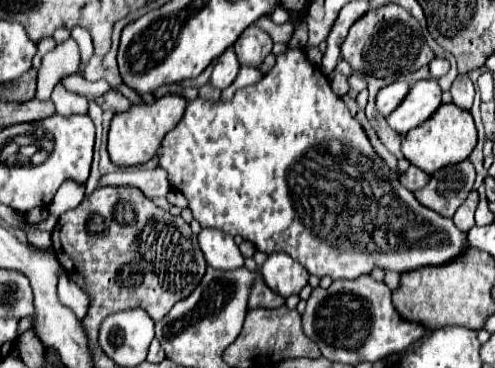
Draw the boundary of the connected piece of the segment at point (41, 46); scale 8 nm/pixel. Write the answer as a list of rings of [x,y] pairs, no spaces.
[[[52,37],[42,38],[38,43],[36,43],[36,47],[38,47],[38,51],[36,51],[36,55],[34,55],[34,69],[40,65],[40,61],[42,61],[42,57],[50,51],[50,49],[54,49],[56,47],[56,43],[54,43],[54,39]]]

